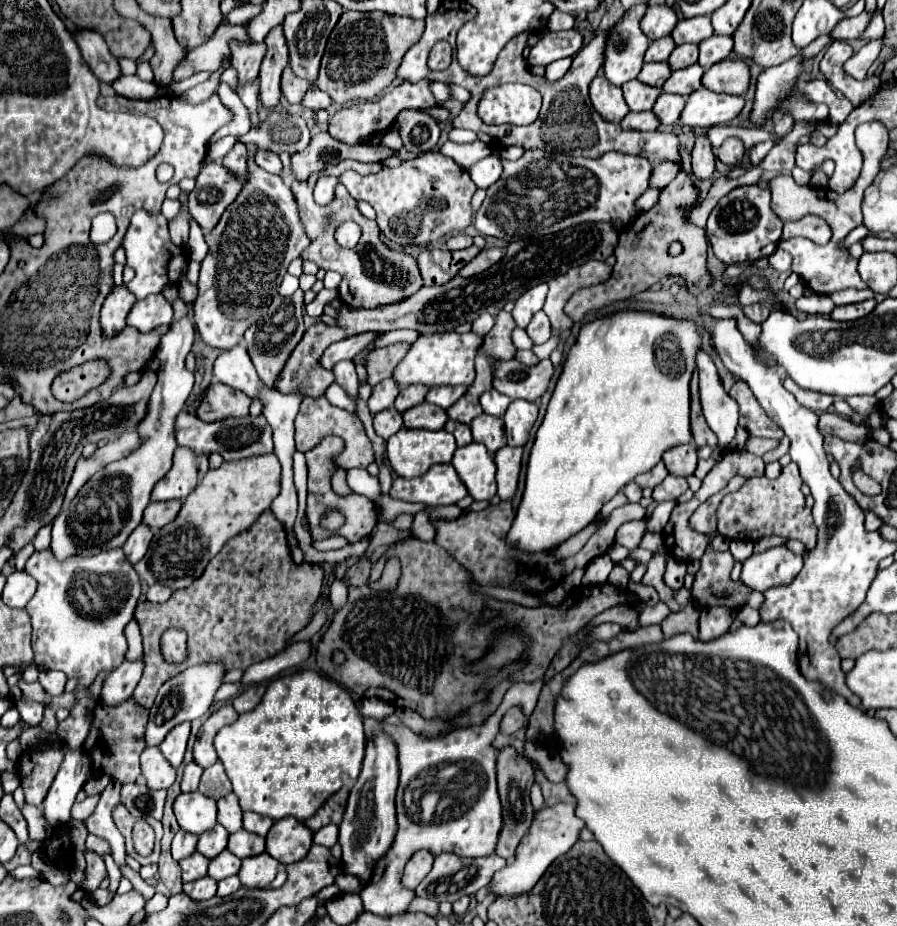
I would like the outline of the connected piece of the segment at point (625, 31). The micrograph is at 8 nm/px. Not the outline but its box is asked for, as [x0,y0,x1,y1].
[604,6,650,86]

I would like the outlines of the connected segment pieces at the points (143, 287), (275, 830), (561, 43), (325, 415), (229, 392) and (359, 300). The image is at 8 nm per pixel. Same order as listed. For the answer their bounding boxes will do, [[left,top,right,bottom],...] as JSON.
[[122,210,177,300],[266,816,314,866],[528,30,582,66],[296,396,374,470],[196,382,250,422],[292,174,424,308]]

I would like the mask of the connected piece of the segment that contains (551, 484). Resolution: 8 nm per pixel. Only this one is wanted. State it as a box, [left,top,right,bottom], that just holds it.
[508,310,702,552]

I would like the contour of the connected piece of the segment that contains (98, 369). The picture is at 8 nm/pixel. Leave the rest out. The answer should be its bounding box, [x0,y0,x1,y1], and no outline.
[51,360,110,400]

